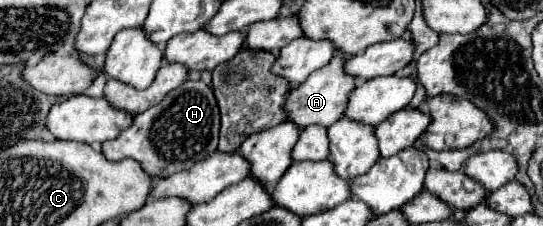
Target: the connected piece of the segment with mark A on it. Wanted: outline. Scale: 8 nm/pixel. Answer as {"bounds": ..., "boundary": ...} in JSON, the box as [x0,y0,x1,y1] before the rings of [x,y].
{"bounds":[282,58,354,130],"boundary":[[[332,58],[322,70],[316,70],[314,74],[310,74],[310,78],[292,88],[282,110],[286,114],[288,122],[294,122],[300,130],[312,126],[312,124],[320,124],[320,126],[330,126],[336,120],[342,118],[342,110],[346,106],[346,94],[350,94],[350,90],[354,90],[354,80],[346,78],[346,74],[342,74],[342,62],[346,62],[344,58]]]}

